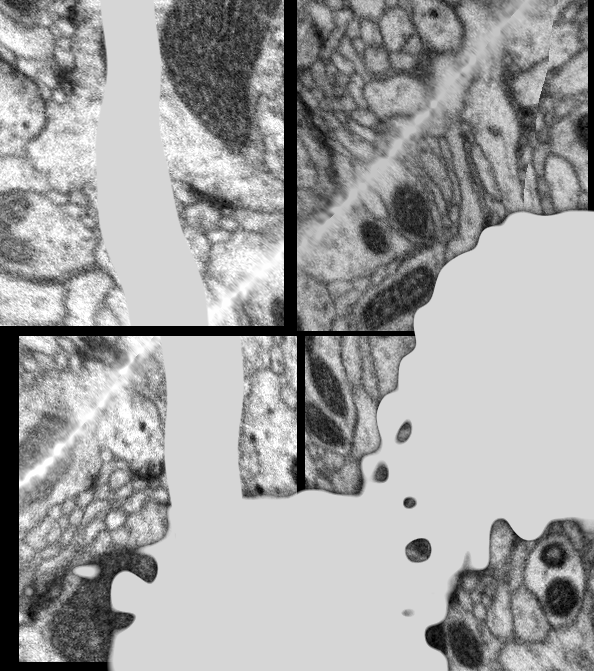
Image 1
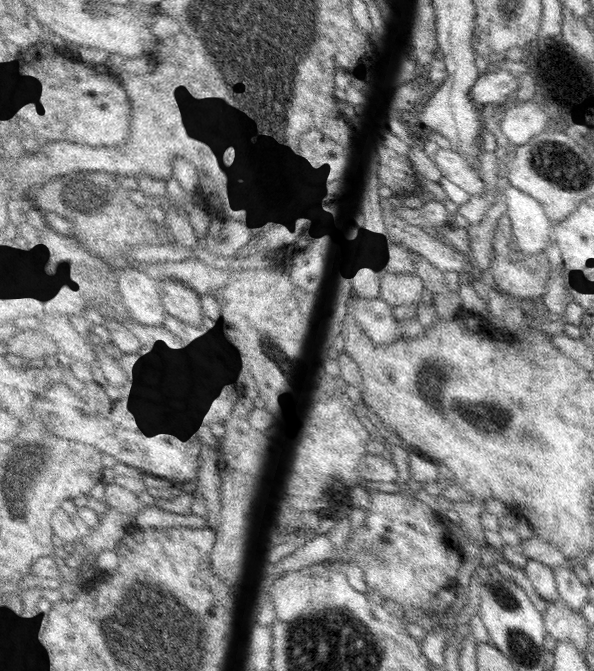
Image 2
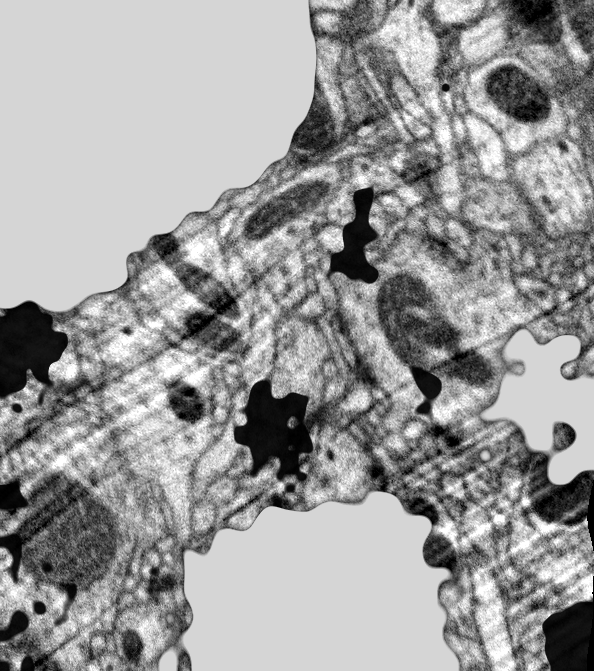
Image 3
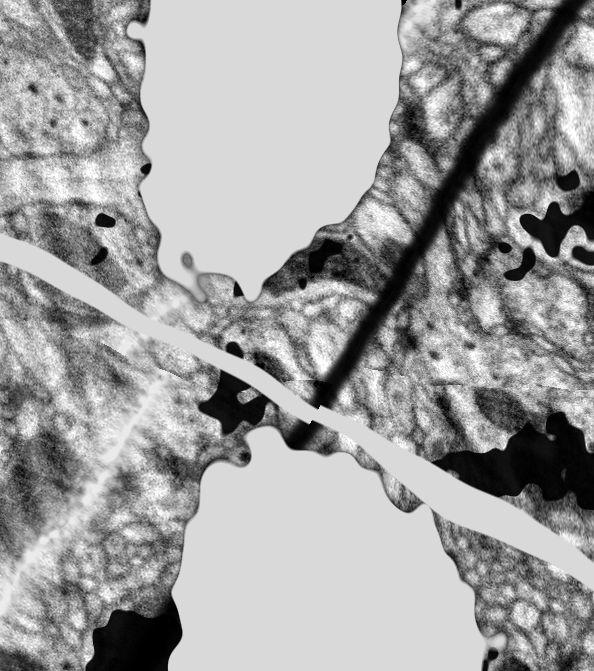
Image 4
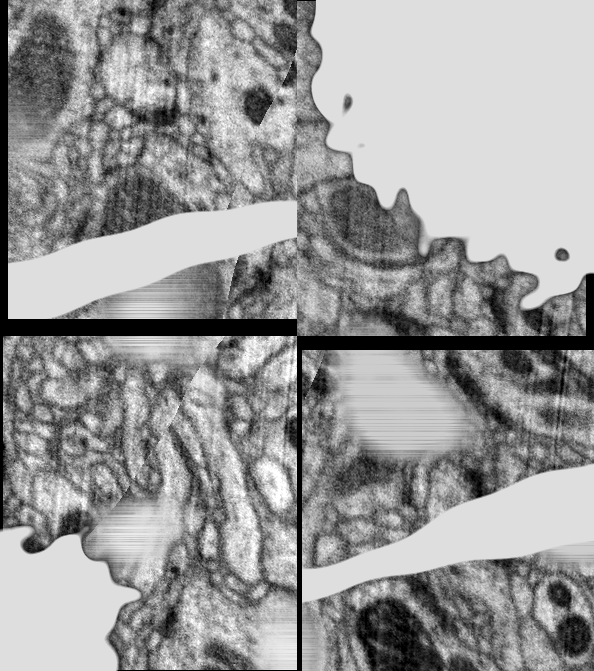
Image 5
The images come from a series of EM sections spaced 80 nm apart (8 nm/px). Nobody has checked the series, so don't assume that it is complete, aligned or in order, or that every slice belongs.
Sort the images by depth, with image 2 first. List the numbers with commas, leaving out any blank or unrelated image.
2, 3, 1, 5, 4

